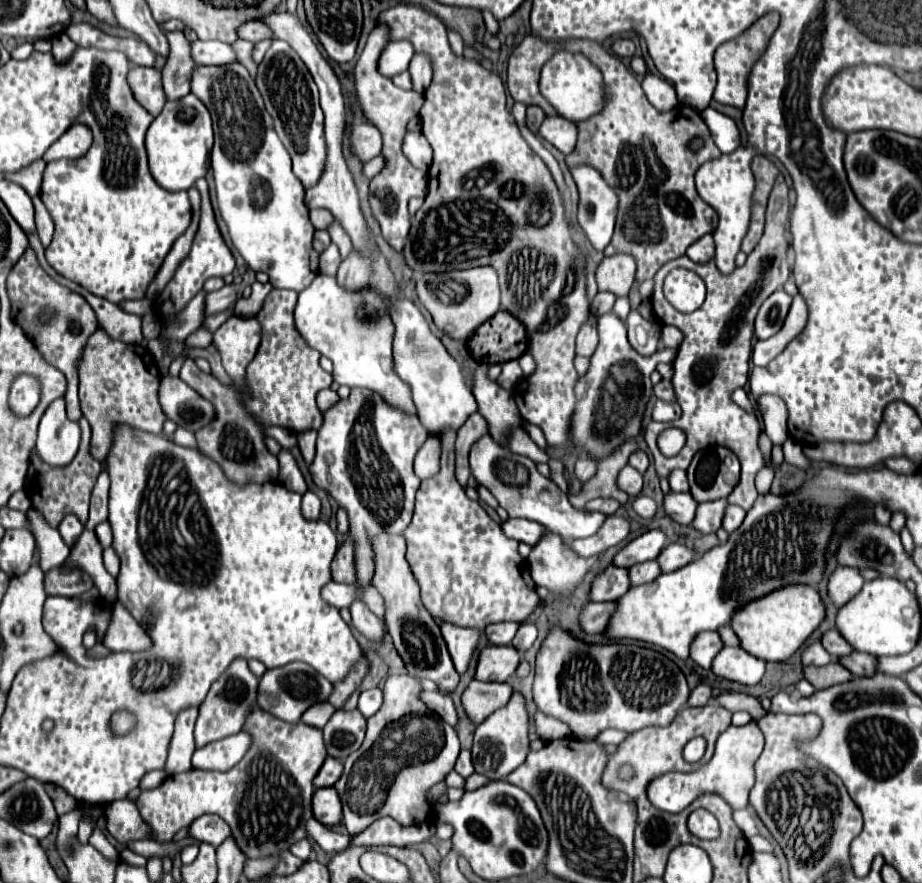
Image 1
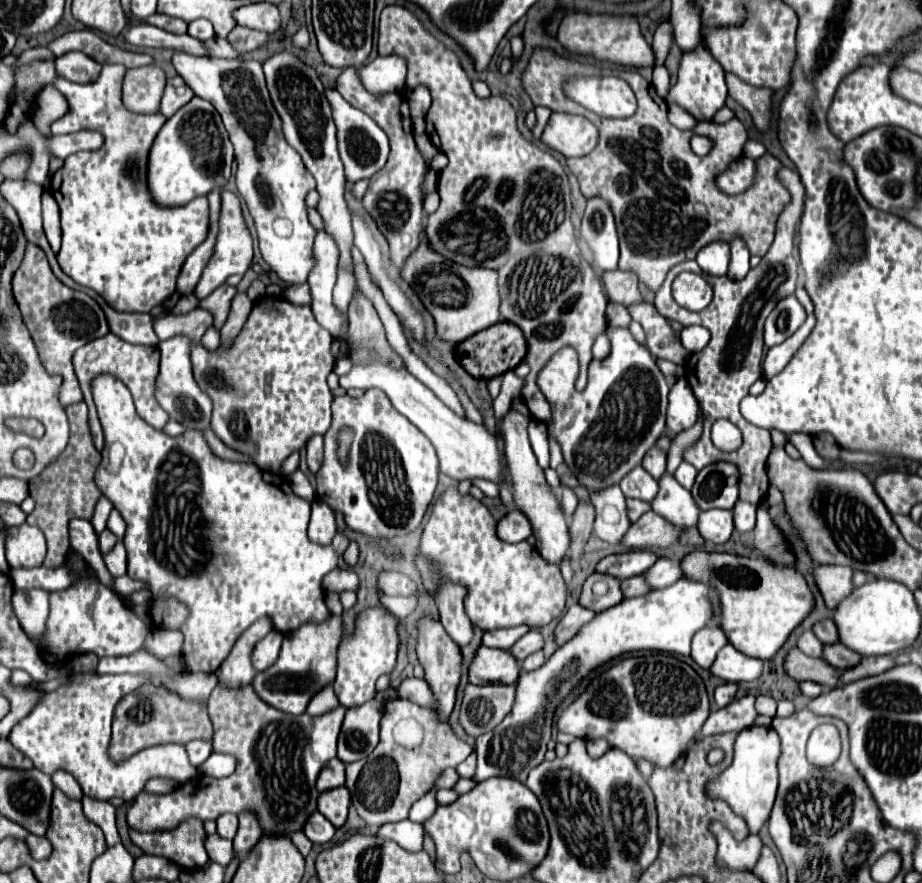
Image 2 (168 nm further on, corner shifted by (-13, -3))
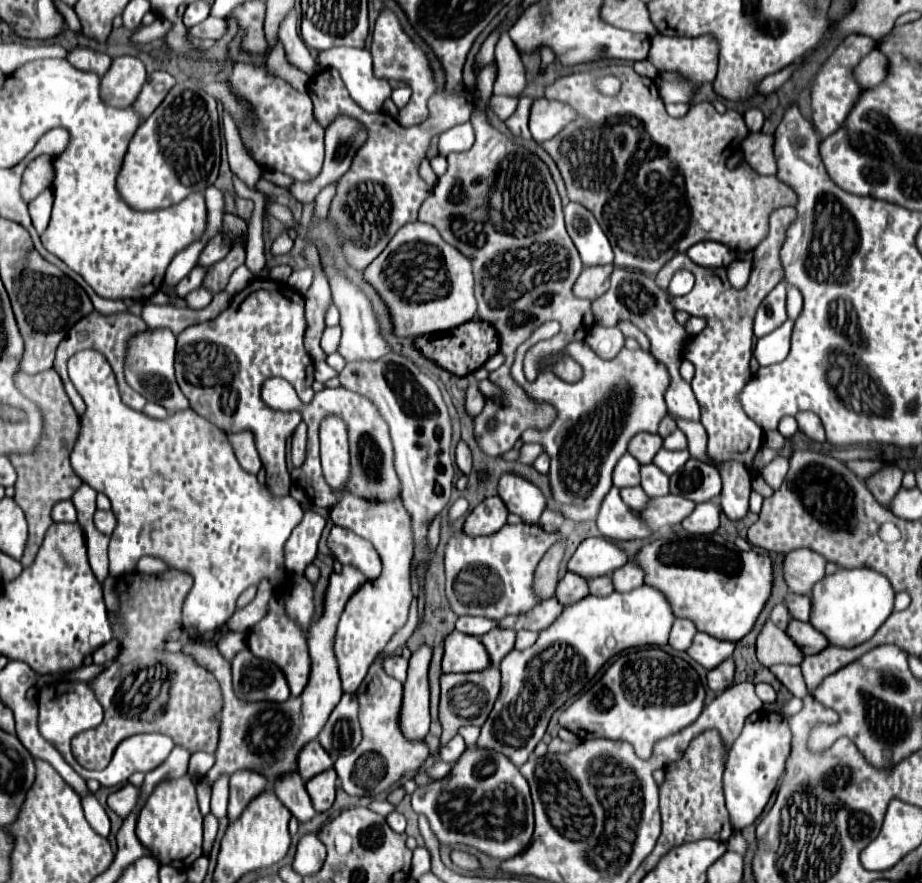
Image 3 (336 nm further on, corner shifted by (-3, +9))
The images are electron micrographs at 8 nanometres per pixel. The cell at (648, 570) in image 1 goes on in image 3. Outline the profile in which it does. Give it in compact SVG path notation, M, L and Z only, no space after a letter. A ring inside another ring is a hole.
M602 576L602 578L590 578L590 594L594 596L608 596L614 592L610 576Z

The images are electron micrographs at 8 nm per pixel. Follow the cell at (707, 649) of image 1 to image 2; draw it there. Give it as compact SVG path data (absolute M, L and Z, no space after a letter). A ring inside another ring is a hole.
M716 624L706 626L704 630L696 632L696 638L692 640L692 658L694 662L698 662L698 666L702 668L710 668L712 662L716 660L718 652L728 644L728 638L724 634L724 630Z

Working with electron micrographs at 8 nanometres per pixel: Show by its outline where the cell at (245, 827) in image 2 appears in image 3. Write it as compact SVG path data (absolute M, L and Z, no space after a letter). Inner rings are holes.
M238 770L230 778L230 802L228 802L228 818L236 820L248 802L268 788L268 780L262 774L252 770Z

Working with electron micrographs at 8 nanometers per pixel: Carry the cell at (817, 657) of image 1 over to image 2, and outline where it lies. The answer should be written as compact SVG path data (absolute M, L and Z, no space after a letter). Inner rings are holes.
M804 632L798 640L798 648L812 658L824 658L824 644L814 636L814 632Z

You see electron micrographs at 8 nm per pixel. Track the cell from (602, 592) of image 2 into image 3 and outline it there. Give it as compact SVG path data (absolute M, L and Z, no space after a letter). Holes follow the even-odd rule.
M566 572L564 578L556 586L556 598L562 606L570 606L570 604L582 600L588 594L590 594L588 592L588 582L586 582L586 578L582 578L578 574Z

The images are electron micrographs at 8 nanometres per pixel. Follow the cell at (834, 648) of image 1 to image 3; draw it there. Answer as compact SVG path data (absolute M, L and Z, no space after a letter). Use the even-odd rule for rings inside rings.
M790 592L784 602L786 602L788 612L790 612L796 620L808 622L808 618L810 618L810 598L808 598L808 596L798 596L798 594L792 594L792 592Z

